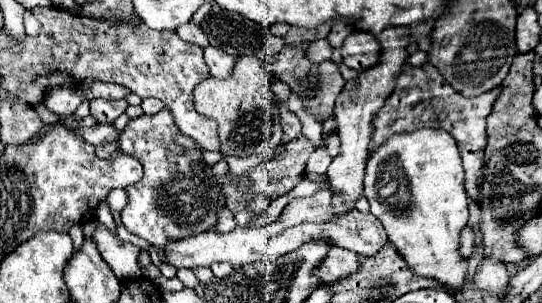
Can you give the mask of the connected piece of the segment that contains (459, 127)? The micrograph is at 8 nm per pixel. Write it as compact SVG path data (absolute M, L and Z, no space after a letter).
M404 64L392 94L386 98L384 106L374 114L372 120L372 138L370 138L370 154L378 150L386 138L392 134L402 134L410 130L420 130L420 128L442 128L452 138L456 140L462 162L464 162L464 172L466 172L466 192L472 198L472 202L480 204L482 202L482 166L484 166L484 132L486 132L486 116L492 112L492 102L496 100L496 94L500 94L500 88L494 88L482 96L476 98L466 98L462 94L456 94L456 90L434 70L430 64L422 64L420 68L414 68L412 64Z

